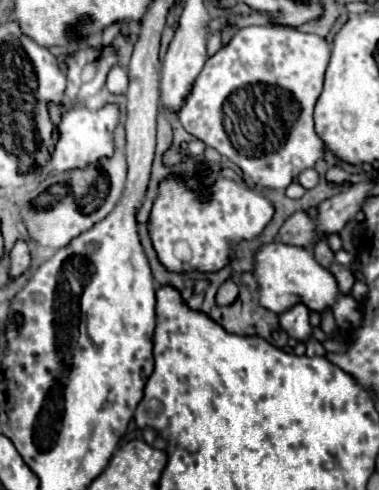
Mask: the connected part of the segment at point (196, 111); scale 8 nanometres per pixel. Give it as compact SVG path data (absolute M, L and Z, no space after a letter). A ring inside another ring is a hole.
M246 26L240 28L232 40L228 44L224 44L214 56L210 56L200 72L200 76L196 78L196 84L192 86L192 92L188 94L188 100L184 100L184 108L180 108L178 112L178 120L182 122L184 130L192 136L196 136L198 140L202 140L206 146L216 148L222 156L226 156L228 160L232 160L234 164L240 166L240 170L244 172L246 180L254 182L256 186L264 186L264 188L272 188L272 190L284 190L288 184L292 184L304 170L314 168L314 164L324 156L326 144L322 142L322 138L316 134L314 130L314 120L312 120L312 112L314 112L314 104L322 92L322 82L324 82L324 72L330 60L330 52L332 52L332 44L318 36L318 34L306 34L300 30L292 30L292 28L280 28L280 26Z

